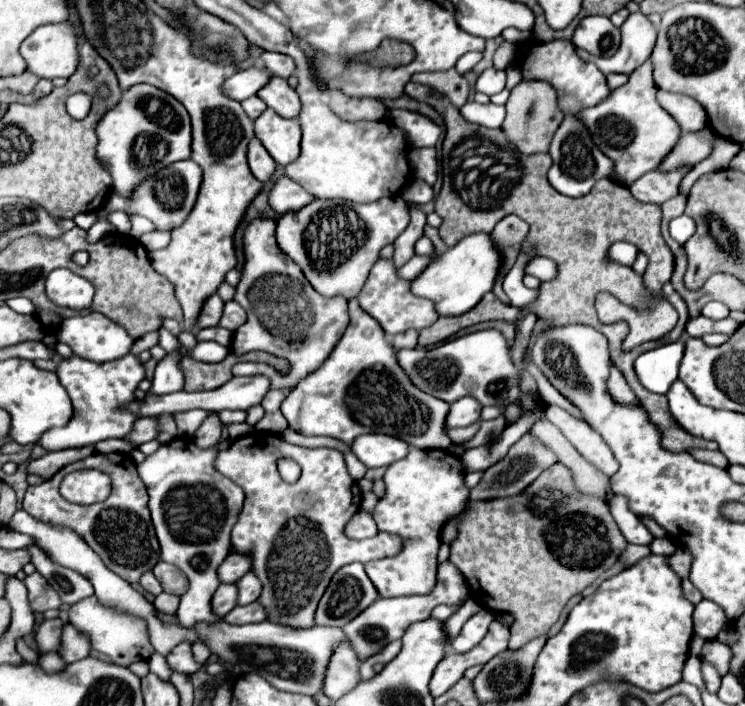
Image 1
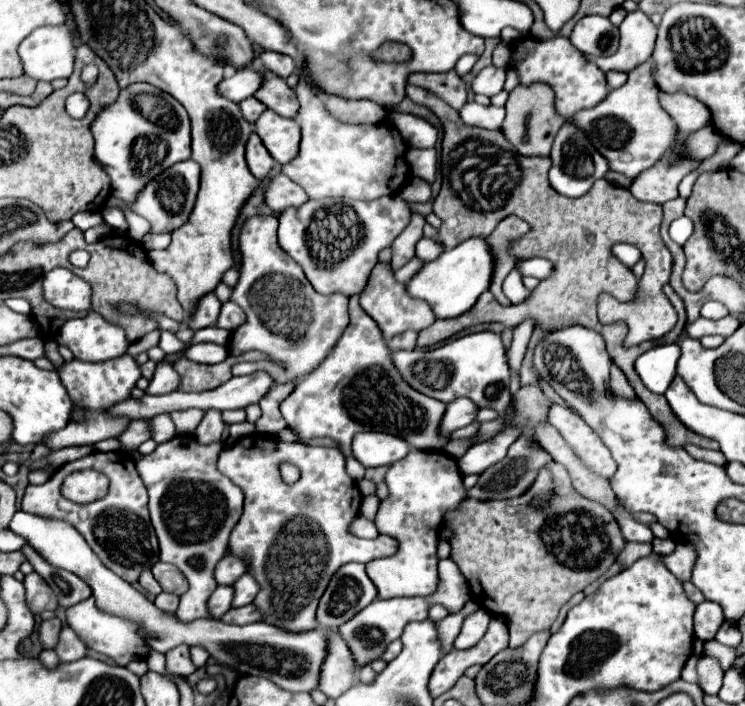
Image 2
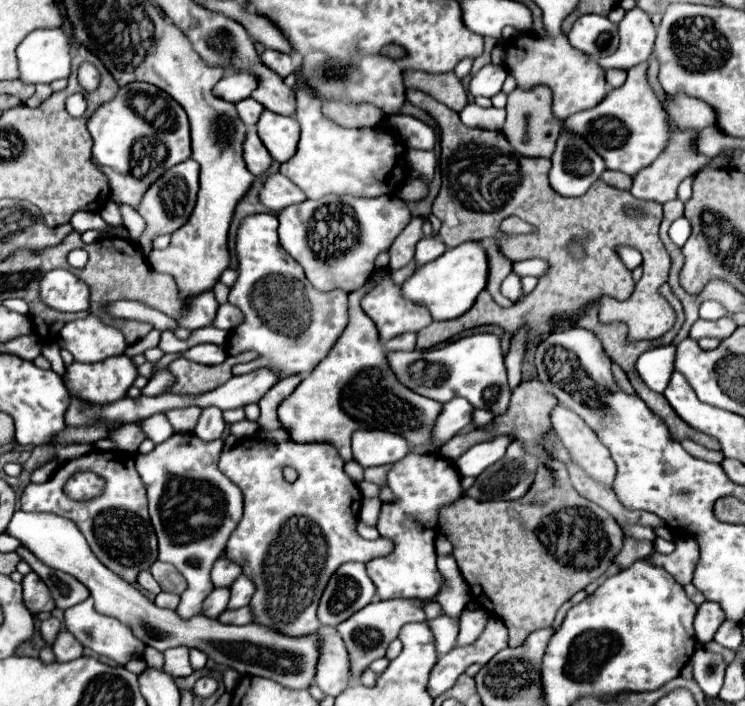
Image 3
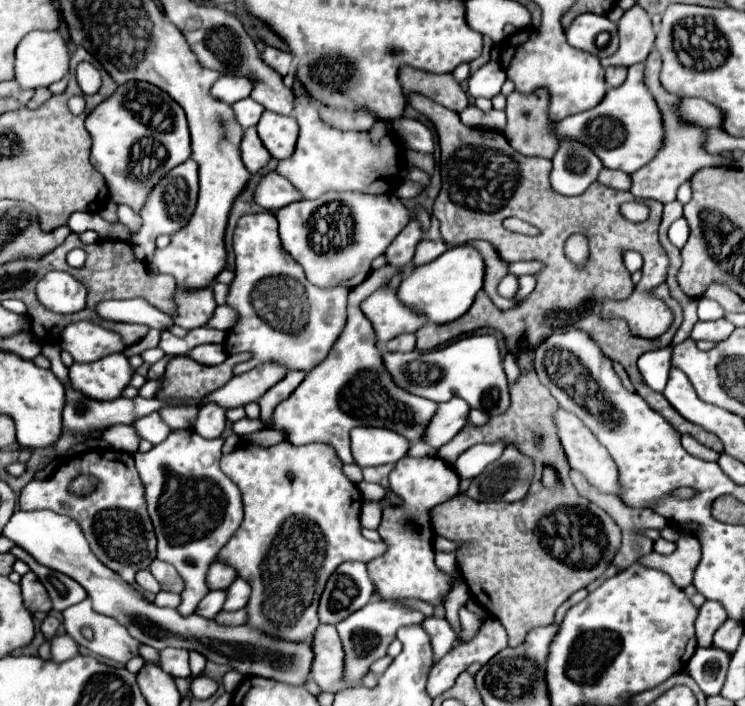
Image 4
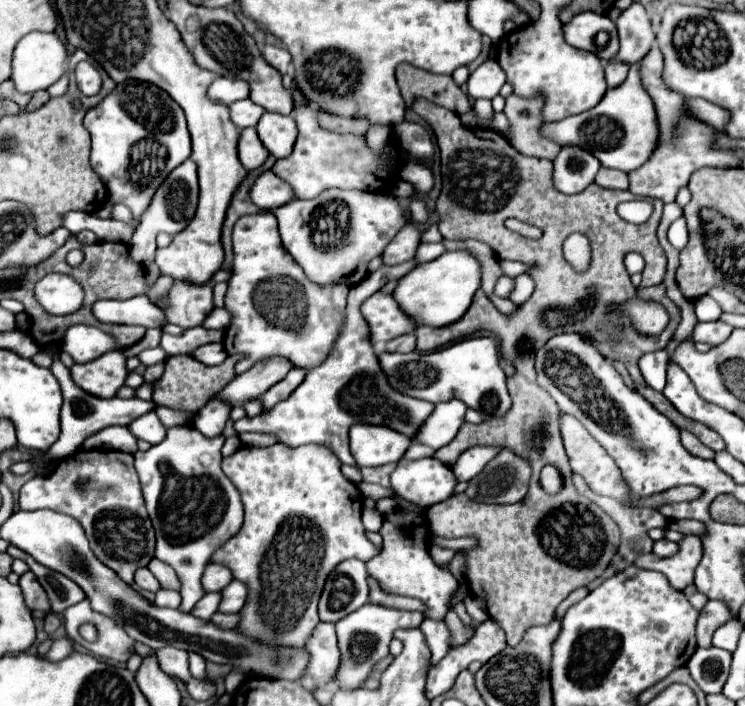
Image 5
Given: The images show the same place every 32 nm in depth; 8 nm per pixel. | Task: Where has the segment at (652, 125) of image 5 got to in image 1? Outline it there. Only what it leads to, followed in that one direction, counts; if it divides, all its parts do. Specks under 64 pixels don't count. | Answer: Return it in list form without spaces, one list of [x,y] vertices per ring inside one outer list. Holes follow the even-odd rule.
[[[644,62],[630,74],[630,80],[616,88],[602,104],[580,112],[596,146],[616,164],[616,174],[630,186],[642,174],[654,170],[676,146],[680,138],[678,122],[658,104],[656,84],[652,80],[652,62]]]

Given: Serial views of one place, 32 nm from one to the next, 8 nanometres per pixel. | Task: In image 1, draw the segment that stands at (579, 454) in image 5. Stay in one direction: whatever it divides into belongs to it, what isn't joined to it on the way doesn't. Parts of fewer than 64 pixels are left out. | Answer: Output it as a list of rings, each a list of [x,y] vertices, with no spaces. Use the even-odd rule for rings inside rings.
[[[548,406],[544,414],[552,424],[556,424],[562,430],[562,434],[576,446],[576,450],[588,462],[592,462],[600,472],[604,472],[606,476],[612,476],[618,470],[618,462],[610,446],[586,422],[576,420],[574,416],[570,416],[566,410],[558,406]]]

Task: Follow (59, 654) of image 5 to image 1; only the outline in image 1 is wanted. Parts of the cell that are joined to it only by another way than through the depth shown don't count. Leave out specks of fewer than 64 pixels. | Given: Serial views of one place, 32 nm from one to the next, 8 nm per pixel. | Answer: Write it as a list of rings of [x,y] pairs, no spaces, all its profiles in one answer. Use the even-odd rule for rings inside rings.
[[[68,622],[64,626],[62,648],[60,648],[60,656],[64,658],[64,662],[70,664],[70,662],[76,662],[76,660],[82,660],[82,658],[86,658],[90,654],[90,650],[92,650],[90,638]]]

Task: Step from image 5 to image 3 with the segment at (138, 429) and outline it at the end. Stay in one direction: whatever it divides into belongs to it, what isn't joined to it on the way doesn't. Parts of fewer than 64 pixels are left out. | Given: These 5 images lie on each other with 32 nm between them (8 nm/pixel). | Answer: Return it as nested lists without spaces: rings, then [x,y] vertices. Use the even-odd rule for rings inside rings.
[[[156,414],[156,416],[150,416],[148,420],[142,420],[142,430],[146,432],[146,436],[154,442],[154,444],[160,444],[164,440],[168,440],[172,434],[174,434],[174,428],[172,424],[168,422],[166,414]]]

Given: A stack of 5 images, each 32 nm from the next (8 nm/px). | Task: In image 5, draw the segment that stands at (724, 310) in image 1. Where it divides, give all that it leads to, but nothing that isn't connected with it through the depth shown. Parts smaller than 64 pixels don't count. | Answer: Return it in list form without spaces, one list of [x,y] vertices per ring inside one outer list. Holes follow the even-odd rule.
[[[702,296],[702,298],[696,300],[696,316],[698,316],[700,322],[718,320],[722,316],[722,310],[716,304],[716,300],[712,300],[710,296]]]

